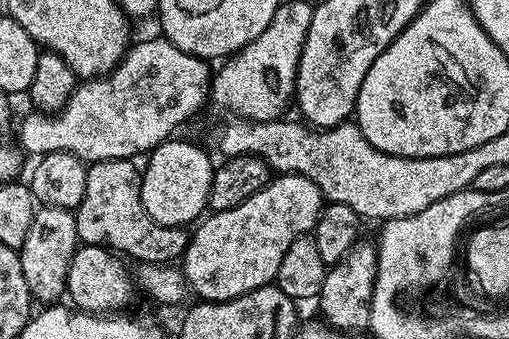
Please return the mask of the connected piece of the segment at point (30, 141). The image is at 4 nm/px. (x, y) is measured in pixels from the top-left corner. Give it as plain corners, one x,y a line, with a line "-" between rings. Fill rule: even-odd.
163,35
152,37
149,41
140,41
131,46
128,52
124,54
124,58
115,65
103,77
93,77
91,79
84,79
77,84
76,90
70,95
68,102
62,106
59,113
47,114
39,111
31,111
24,118
19,118
18,129
20,125
20,137
18,133
18,144
25,154
36,153
35,155
43,155
46,153
72,153
75,157
80,158
85,163
93,161
109,161
110,159
122,159
123,161
129,159
139,158
141,155
147,155
156,149
163,141
169,140
173,136
172,133
179,127
183,121
188,121
200,108
204,105
204,100
207,102
210,97
210,72
208,73
209,62
202,57
195,57
186,51
182,51
178,47
174,47
174,43
170,43
168,38

